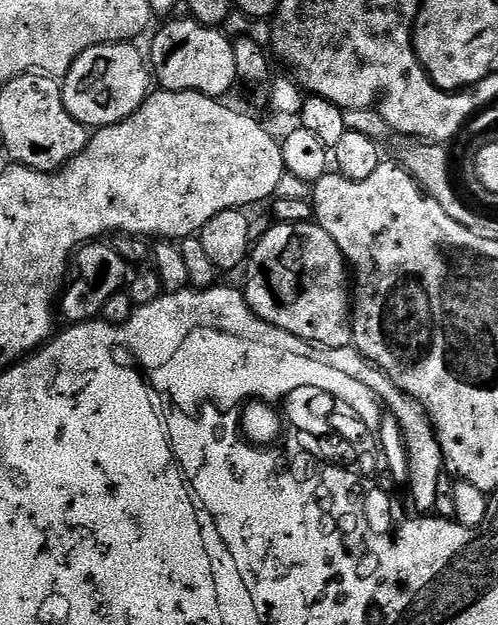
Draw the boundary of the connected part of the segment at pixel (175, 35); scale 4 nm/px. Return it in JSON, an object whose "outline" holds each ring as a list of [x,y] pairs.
{"outline":[[[185,17],[186,19],[174,19],[171,18],[169,21],[171,23],[166,23],[162,28],[159,29],[158,32],[154,35],[154,40],[150,43],[150,55],[148,51],[148,63],[152,68],[152,75],[158,78],[157,86],[161,88],[163,91],[195,91],[196,93],[200,93],[201,95],[206,95],[209,99],[221,100],[224,94],[227,93],[228,89],[231,87],[232,83],[237,84],[239,82],[239,77],[236,71],[236,62],[233,56],[233,45],[232,39],[229,34],[225,30],[219,29],[214,25],[207,25],[204,23],[199,23],[197,19],[193,17]]]}

